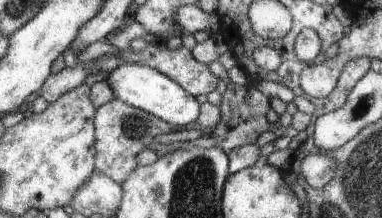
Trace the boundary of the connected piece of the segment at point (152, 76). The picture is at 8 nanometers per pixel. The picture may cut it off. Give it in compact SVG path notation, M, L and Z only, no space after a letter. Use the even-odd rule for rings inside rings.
M124 64L111 71L106 83L112 87L115 99L126 102L126 105L146 110L154 114L170 125L176 125L180 129L188 123L194 123L200 115L200 103L191 93L186 93L177 81L158 70L150 69L150 66L140 64Z

